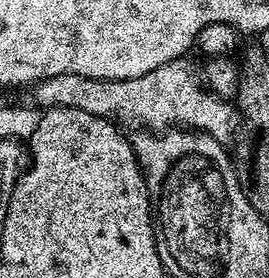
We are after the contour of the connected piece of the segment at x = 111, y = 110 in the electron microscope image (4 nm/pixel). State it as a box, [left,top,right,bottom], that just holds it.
[33,59,240,143]

